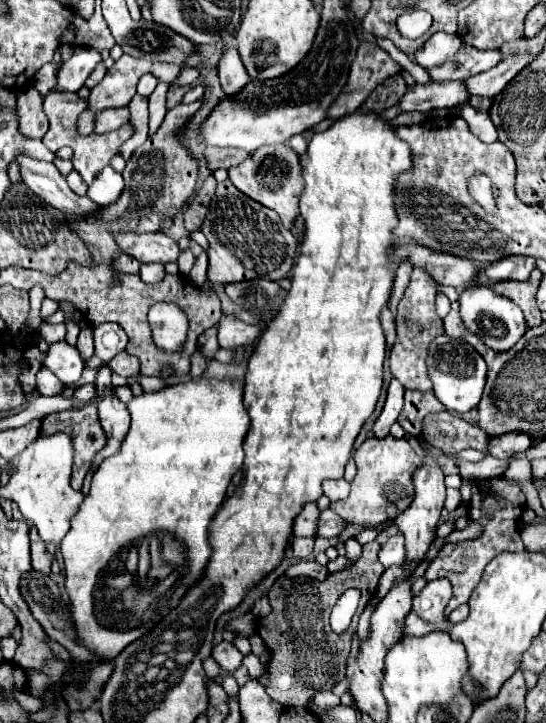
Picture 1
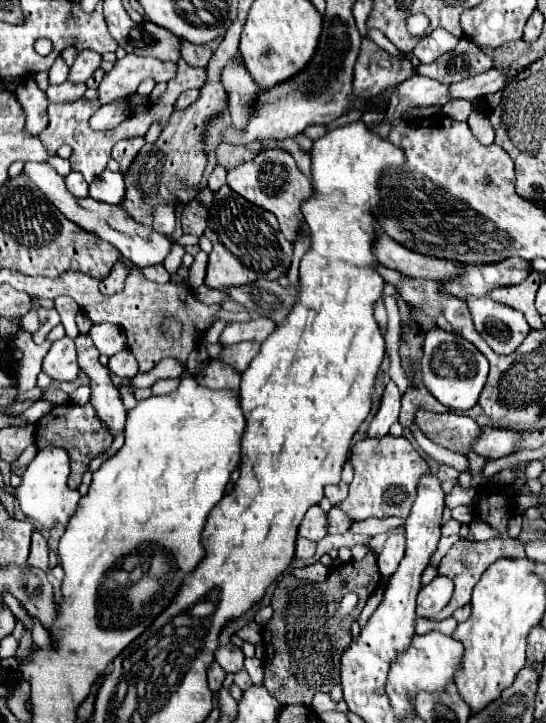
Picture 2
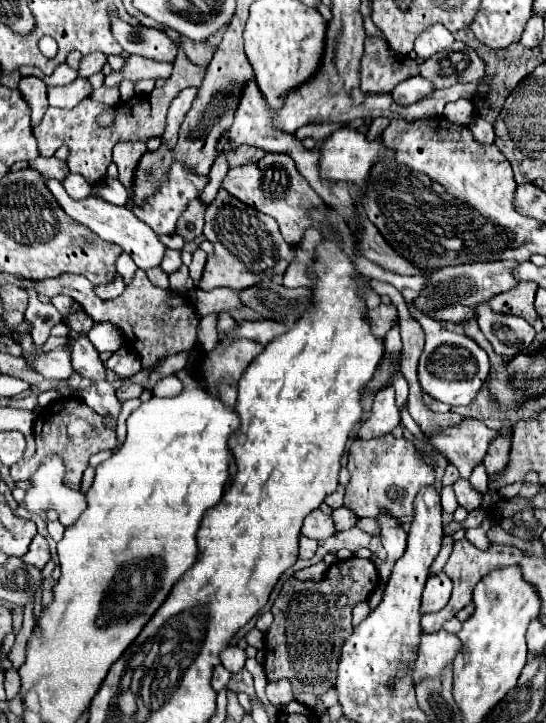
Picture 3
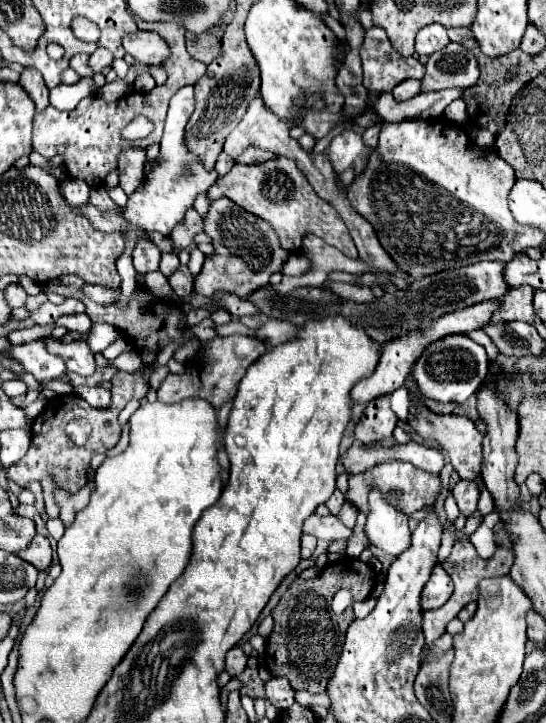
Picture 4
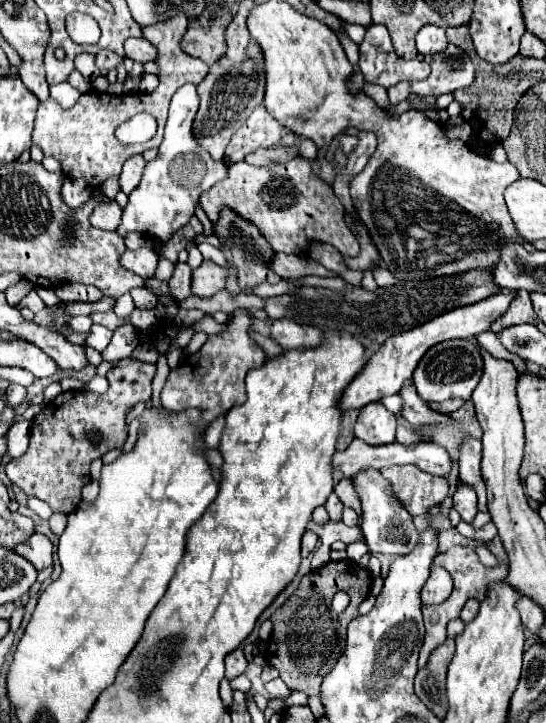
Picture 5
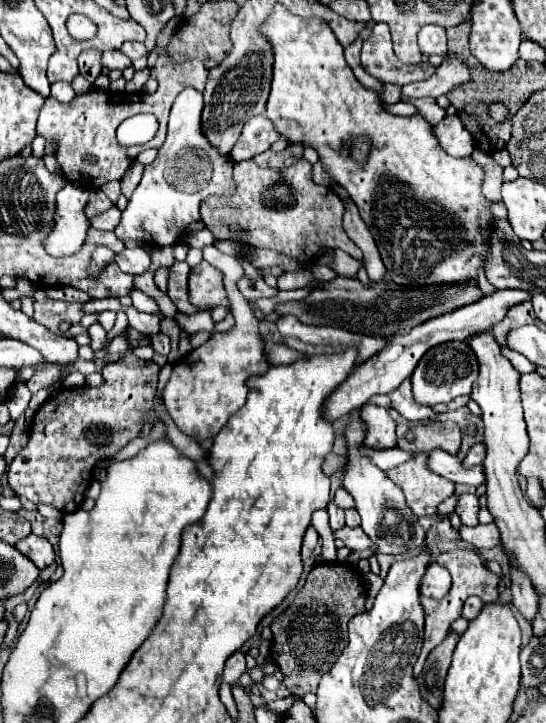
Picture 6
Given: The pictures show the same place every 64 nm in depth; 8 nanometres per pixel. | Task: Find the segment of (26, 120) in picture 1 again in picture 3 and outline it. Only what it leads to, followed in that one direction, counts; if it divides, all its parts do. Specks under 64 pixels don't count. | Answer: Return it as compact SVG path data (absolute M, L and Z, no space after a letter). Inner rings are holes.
M22 76L20 78L20 84L18 84L24 100L30 104L32 108L32 126L36 126L46 108L48 108L48 98L46 98L46 84L42 78L36 78L36 76Z

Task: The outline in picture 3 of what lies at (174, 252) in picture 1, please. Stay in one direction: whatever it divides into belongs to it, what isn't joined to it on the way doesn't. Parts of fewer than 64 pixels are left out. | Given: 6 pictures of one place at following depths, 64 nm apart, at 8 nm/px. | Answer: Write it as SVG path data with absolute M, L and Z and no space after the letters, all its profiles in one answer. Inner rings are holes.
M48 178L48 188L50 192L56 196L56 200L60 202L60 208L70 216L74 218L76 222L88 226L92 232L96 232L100 238L108 240L108 242L116 242L122 246L124 252L128 252L132 256L132 260L136 262L138 268L142 270L148 270L148 268L154 268L154 266L160 266L162 258L164 258L164 252L166 252L166 246L158 240L158 236L152 232L152 228L148 228L144 222L140 222L128 208L124 206L114 206L110 202L104 202L104 200L98 200L98 198L84 198L84 200L72 200L70 196L66 196L64 188L62 188L62 182L54 180L54 178Z

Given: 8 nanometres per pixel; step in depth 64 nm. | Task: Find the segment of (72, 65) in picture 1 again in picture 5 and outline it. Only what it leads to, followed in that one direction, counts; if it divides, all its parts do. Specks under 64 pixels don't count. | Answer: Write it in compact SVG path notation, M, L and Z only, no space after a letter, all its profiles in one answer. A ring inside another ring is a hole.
M100 50L100 54L96 54L96 66L106 72L106 70L112 70L116 68L118 64L124 62L124 56L116 54L116 52L108 52L108 50Z

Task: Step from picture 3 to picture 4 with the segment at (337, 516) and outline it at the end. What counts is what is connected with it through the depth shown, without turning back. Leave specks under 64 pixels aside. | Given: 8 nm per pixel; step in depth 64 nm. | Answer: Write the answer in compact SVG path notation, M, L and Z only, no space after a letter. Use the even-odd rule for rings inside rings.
M346 502L346 504L342 506L342 510L340 510L340 516L338 516L338 518L342 520L342 524L344 524L344 526L354 528L354 524L356 524L356 514L358 514L358 512L356 512L356 508L354 508L352 504L348 504L348 502Z

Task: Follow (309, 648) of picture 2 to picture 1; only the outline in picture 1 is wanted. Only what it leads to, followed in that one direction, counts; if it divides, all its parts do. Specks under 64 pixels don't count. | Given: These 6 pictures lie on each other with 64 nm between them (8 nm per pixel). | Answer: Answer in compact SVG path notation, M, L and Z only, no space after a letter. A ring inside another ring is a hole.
M378 542L364 544L360 560L356 560L346 570L328 574L328 578L322 582L312 578L288 578L288 576L280 576L274 582L274 590L270 592L272 612L270 616L258 620L260 624L258 634L270 650L266 692L272 700L280 702L282 706L308 706L318 690L332 690L332 686L344 678L344 664L350 654L352 632L350 630L342 634L332 632L328 618L336 600L344 594L344 590L358 588L362 592L360 606L356 612L358 620L358 614L374 596L378 580L384 572L382 564L378 562L378 550L380 550Z

